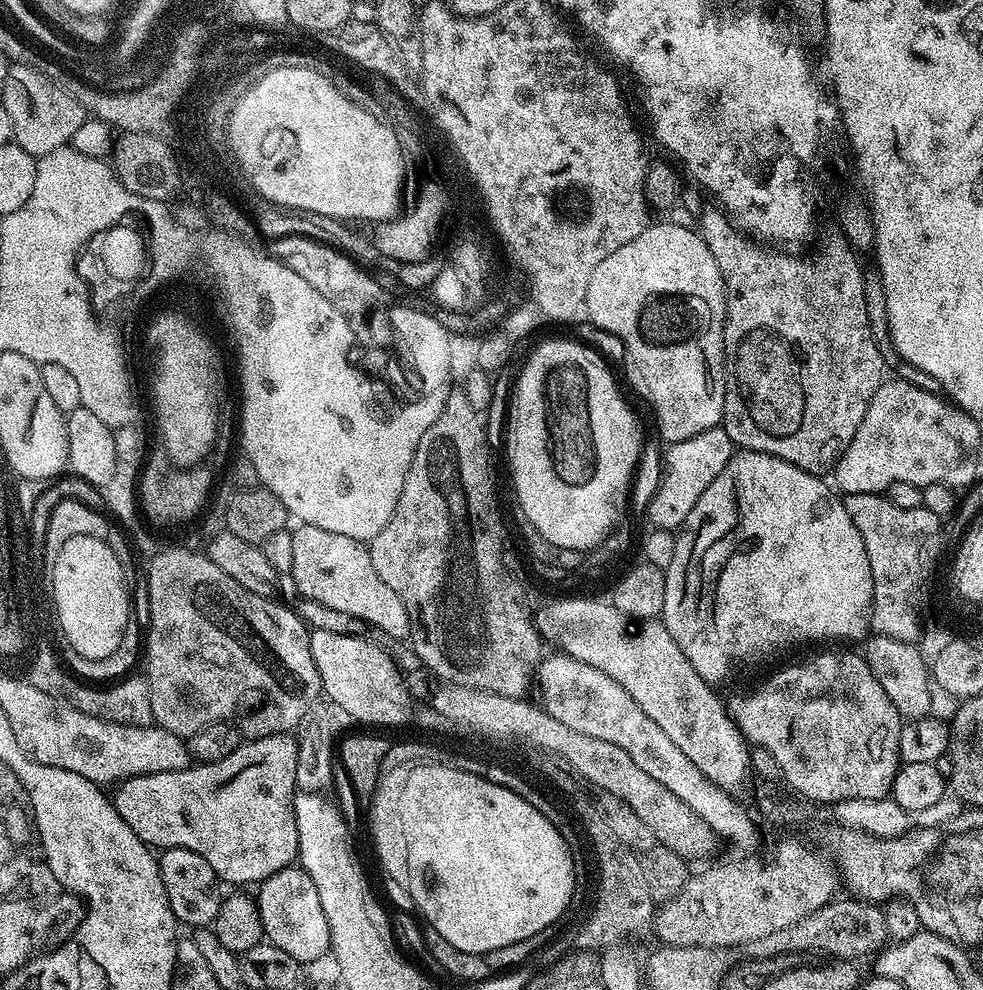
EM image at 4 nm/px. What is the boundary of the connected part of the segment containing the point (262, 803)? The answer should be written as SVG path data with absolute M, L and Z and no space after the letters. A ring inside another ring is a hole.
M288 734L262 736L253 744L241 743L226 758L201 763L200 768L146 774L123 781L115 789L114 803L118 814L153 850L185 848L202 854L214 870L217 881L228 884L259 886L283 868L293 867L300 855L300 838L296 825L296 760L297 741Z

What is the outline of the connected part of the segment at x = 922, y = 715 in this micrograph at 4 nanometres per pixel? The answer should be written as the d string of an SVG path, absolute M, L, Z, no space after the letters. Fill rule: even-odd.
M873 635L864 646L862 655L868 661L874 678L878 678L878 686L886 690L886 698L894 702L901 717L908 722L929 719L935 713L932 711L936 708L937 693L934 691L934 677L929 661L924 661L923 654L918 650L919 647L916 644L898 642L894 638L877 635Z

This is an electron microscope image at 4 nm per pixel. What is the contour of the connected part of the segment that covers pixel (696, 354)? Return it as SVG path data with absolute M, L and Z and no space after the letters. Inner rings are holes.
M659 223L645 227L638 239L602 262L590 292L590 312L592 308L592 320L602 331L624 343L640 375L640 384L656 411L660 432L673 445L715 428L725 419L724 399L730 380L724 377L724 323L730 320L730 292L719 262L699 231Z

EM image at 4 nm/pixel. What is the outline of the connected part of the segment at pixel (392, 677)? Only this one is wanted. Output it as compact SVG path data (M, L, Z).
M315 630L310 635L310 648L314 654L314 660L318 666L318 672L320 674L320 687L325 697L329 696L333 700L335 707L341 712L345 712L349 715L350 721L360 723L360 726L368 726L364 724L381 724L384 728L395 729L401 722L403 722L405 716L408 716L408 697L411 693L408 692L407 683L404 681L404 675L400 672L400 668L396 663L393 653L386 650L383 652L378 645L372 641L372 638L365 638L362 636L348 636L346 634L334 634L327 630Z

